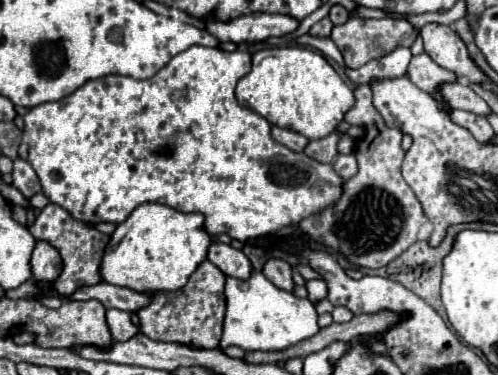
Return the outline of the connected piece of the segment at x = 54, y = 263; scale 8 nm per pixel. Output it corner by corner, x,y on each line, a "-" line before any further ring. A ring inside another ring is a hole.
40,241
32,253
34,281
54,281
60,275
60,271
62,271
62,261
58,251
46,241

